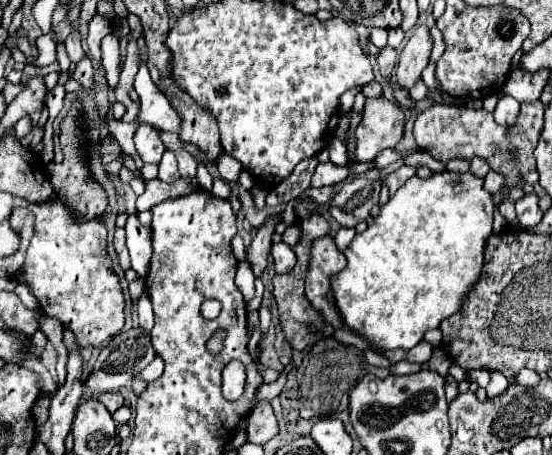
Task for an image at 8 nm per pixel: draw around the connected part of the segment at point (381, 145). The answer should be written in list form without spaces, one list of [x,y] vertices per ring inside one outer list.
[[[385,97],[367,99],[363,121],[355,129],[357,161],[373,161],[383,149],[395,149],[405,135],[405,113]]]

